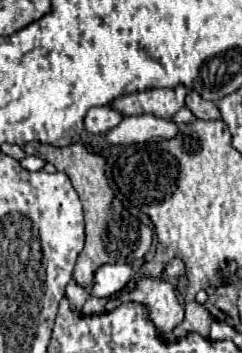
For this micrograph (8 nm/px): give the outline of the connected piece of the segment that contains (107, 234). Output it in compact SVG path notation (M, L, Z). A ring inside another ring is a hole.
M27 143L23 147L27 155L41 155L47 163L55 165L57 171L65 173L75 187L85 213L85 249L77 257L75 281L79 287L89 289L95 271L105 263L131 263L143 259L151 247L151 229L139 223L113 195L105 177L105 159L89 153L83 145L75 143L69 147L49 147L43 143Z

